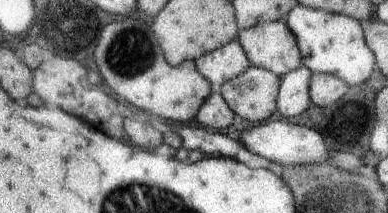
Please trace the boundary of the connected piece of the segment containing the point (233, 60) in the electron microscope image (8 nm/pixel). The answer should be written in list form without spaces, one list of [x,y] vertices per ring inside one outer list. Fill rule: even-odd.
[[[237,39],[219,47],[213,53],[198,57],[194,62],[199,73],[209,80],[213,92],[219,92],[225,81],[239,77],[250,66],[250,61]]]

